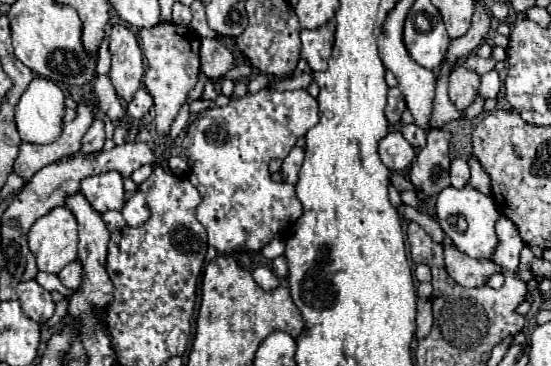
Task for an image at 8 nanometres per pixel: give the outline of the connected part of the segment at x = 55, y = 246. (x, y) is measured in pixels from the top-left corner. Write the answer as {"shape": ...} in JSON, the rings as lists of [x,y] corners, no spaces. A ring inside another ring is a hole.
{"shape":[[[64,206],[50,210],[30,228],[28,246],[36,256],[40,272],[58,274],[78,256],[78,226],[74,214]]]}

